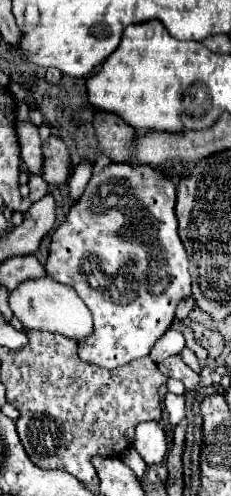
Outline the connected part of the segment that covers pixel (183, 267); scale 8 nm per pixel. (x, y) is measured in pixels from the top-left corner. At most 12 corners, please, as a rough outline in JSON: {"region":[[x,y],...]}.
{"region":[[100,155],[48,277],[86,363],[150,355],[190,295],[176,187]]}

